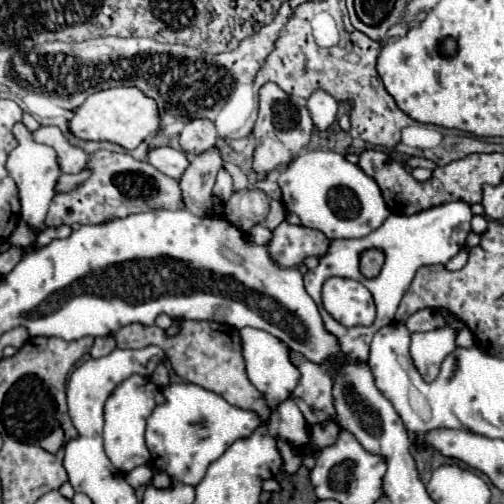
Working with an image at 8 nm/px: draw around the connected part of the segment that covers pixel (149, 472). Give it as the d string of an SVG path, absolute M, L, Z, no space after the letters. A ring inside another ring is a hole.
M138 466L138 468L134 468L132 472L126 474L126 482L128 482L132 488L140 488L140 486L144 486L144 484L150 484L152 476L154 476L154 470L152 470L150 466Z

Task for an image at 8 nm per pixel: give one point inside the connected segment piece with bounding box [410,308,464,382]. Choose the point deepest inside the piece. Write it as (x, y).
(428, 349)

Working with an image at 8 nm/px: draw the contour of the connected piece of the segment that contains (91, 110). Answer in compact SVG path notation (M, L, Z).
M120 86L110 90L100 90L74 110L74 118L70 120L72 132L82 140L106 140L120 144L126 150L134 150L140 142L148 138L148 134L160 128L158 104L150 96L144 96L136 86Z

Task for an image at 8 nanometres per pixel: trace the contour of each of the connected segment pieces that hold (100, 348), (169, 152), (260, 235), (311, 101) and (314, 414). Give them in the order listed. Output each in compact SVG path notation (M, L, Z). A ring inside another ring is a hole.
M114 336L96 338L96 342L94 342L92 350L90 350L90 356L92 356L92 358L102 358L102 356L110 354L114 348L116 348L116 340L114 340Z
M162 146L162 148L152 148L148 152L148 162L158 168L160 172L164 172L166 176L172 176L172 178L180 178L184 174L184 170L188 168L188 158L184 152L180 150L174 150L174 148L168 148L168 146Z
M255 225L249 231L250 239L258 245L266 245L272 237L271 231L263 225Z
M318 88L308 98L308 110L310 110L310 116L314 120L316 130L326 130L336 120L338 102L328 92L324 92L322 88Z
M292 352L292 362L300 368L302 378L296 386L292 400L300 406L308 424L324 424L334 420L334 404L332 404L332 378L328 374L328 364L312 364L304 356Z

